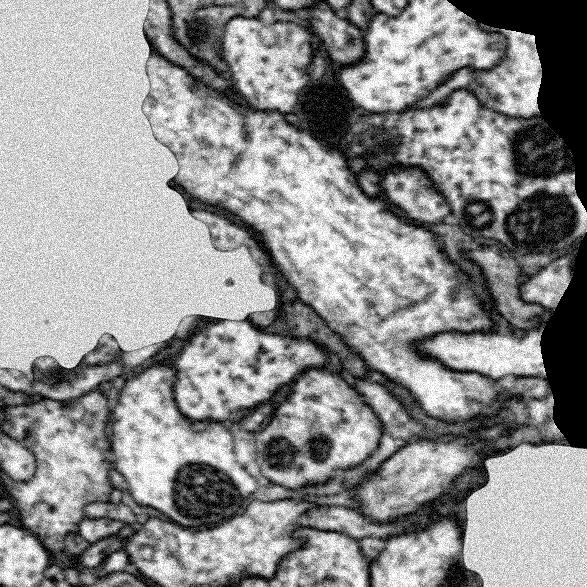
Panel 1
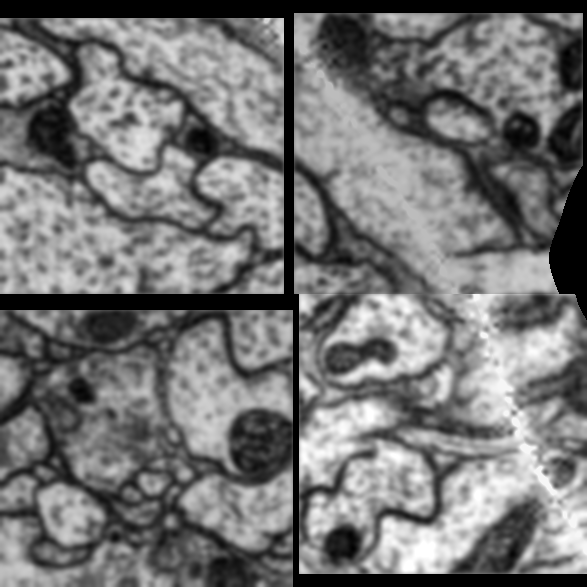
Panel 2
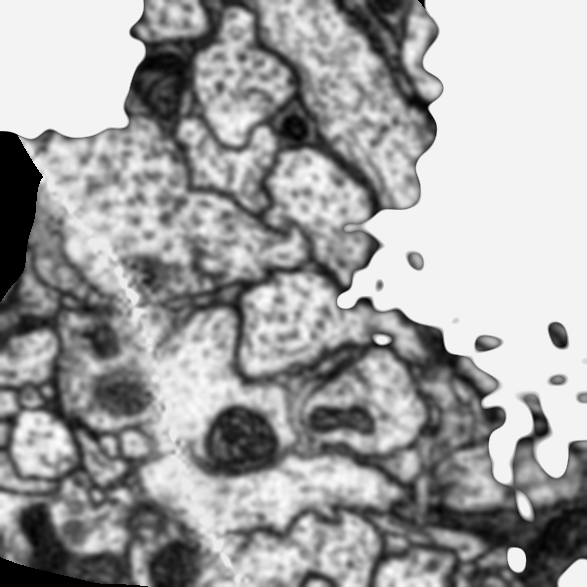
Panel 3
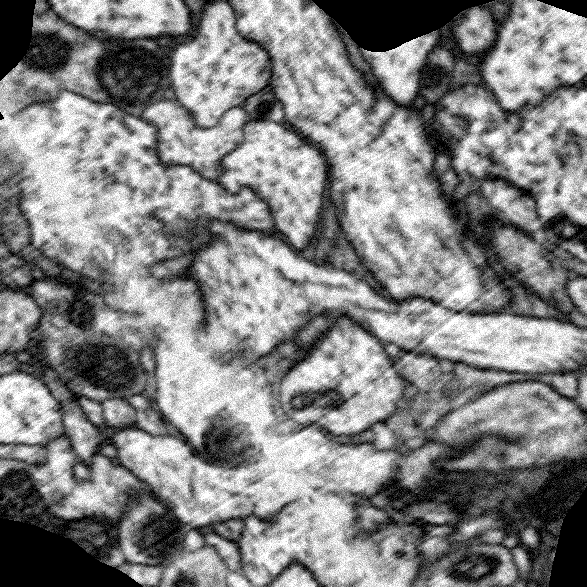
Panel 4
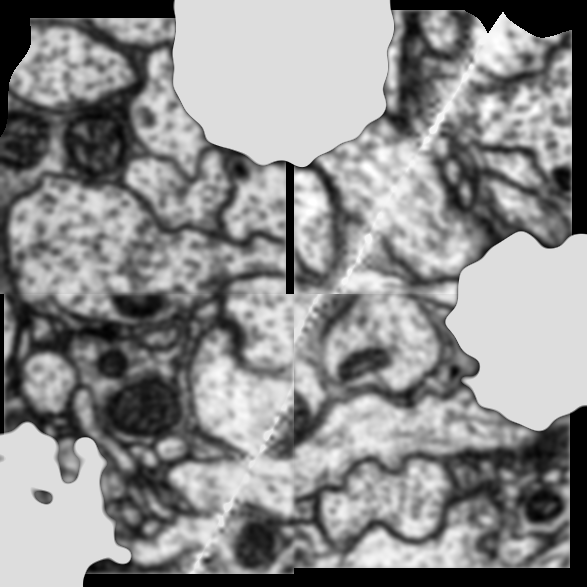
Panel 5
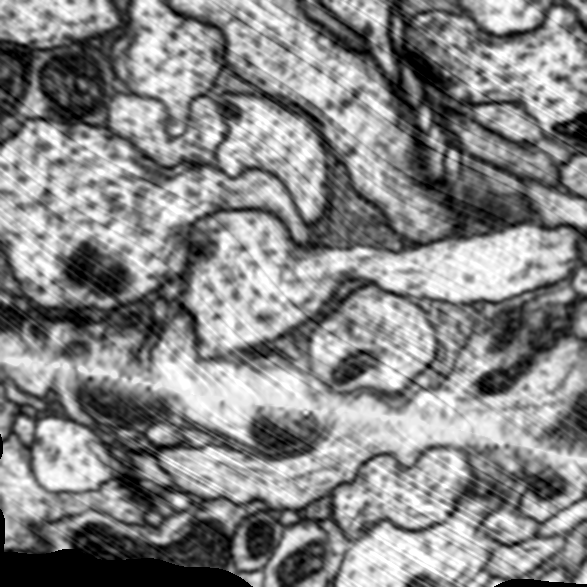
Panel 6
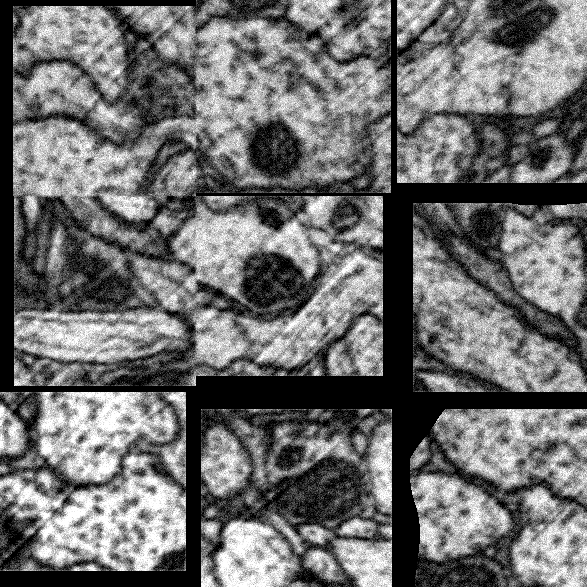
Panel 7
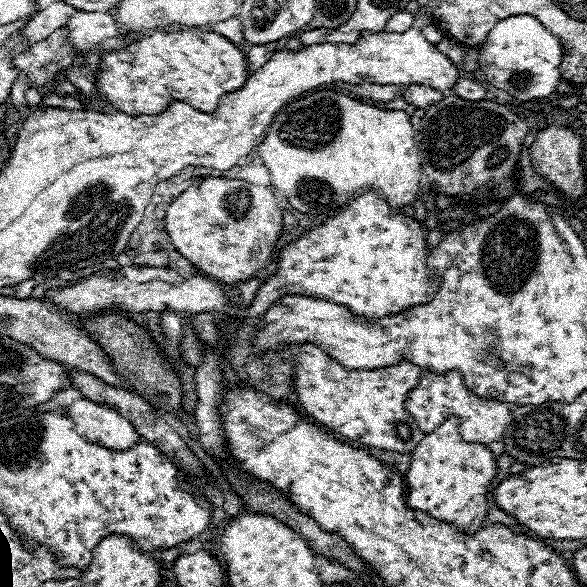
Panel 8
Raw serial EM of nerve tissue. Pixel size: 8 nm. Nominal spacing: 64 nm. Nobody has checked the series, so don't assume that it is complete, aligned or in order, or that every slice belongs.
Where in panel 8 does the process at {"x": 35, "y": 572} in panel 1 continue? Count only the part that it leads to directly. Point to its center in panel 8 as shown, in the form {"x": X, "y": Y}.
{"x": 531, "y": 55}

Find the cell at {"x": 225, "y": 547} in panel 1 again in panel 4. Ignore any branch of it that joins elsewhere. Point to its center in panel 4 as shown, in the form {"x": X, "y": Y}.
{"x": 202, "y": 494}

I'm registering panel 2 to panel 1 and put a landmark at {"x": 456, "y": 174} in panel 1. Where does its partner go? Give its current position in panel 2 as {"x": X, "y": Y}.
{"x": 499, "y": 91}

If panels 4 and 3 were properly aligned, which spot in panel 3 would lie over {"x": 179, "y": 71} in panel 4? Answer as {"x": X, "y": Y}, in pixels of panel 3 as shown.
{"x": 200, "y": 76}

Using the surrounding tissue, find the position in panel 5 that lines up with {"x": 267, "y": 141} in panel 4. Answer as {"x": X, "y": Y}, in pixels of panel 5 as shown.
{"x": 262, "y": 181}

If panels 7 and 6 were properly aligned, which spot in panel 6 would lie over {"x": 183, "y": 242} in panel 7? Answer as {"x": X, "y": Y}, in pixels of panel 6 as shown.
{"x": 566, "y": 169}

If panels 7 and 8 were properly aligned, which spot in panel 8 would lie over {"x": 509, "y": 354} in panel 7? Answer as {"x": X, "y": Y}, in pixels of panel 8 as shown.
{"x": 308, "y": 465}

